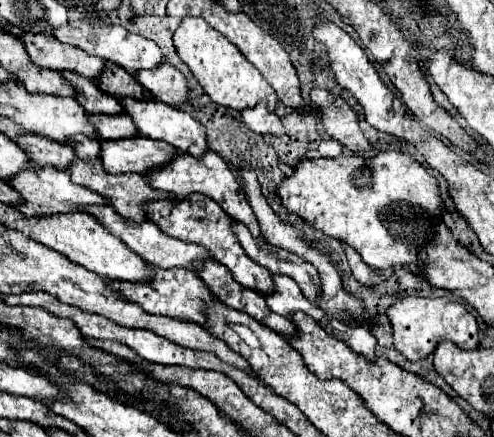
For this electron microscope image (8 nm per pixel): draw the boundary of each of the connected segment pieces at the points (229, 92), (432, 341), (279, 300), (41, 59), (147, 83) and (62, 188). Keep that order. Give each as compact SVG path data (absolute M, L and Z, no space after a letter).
M202 16L182 20L178 30L174 32L174 46L178 56L188 64L190 72L194 74L198 84L206 90L206 94L212 98L212 102L234 110L246 110L254 108L260 100L266 100L268 110L274 112L278 98L272 86L244 58L244 54L228 38L224 38L218 30L214 30Z
M408 296L394 302L386 310L392 330L394 330L394 346L408 360L422 360L432 354L444 338L458 344L462 350L478 348L478 324L476 318L466 310L464 304L452 302L448 298L418 298Z
M272 274L272 280L274 280L274 294L264 296L272 312L282 314L282 316L290 316L292 312L304 312L304 314L314 316L316 320L322 318L320 314L324 314L324 310L308 302L292 278L286 278L284 274Z
M24 32L20 40L26 46L26 52L34 60L34 64L44 66L48 70L70 70L76 74L82 74L90 80L98 80L104 60L86 54L84 50L76 46L66 46L58 42L54 36L48 34L32 34Z
M162 62L162 66L156 70L138 70L134 78L138 84L142 84L144 90L150 92L152 98L164 104L180 106L188 98L188 84L184 74L166 62Z
M34 164L34 170L22 170L22 174L18 174L18 178L10 178L10 186L22 194L22 206L14 206L16 210L20 210L26 216L44 216L44 214L64 214L64 212L80 212L84 206L90 204L108 204L106 198L102 198L100 194L78 186L70 180L70 172L68 170L54 170L54 166L38 166Z

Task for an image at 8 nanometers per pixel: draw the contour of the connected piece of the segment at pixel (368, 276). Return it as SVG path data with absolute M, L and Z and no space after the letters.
M346 246L346 258L348 258L348 264L350 264L350 270L352 270L352 276L360 282L360 284L366 284L366 286L374 286L374 284L380 284L384 282L386 278L392 276L392 268L386 268L386 270L378 270L378 268L372 268L368 264L362 262L362 258L358 256L358 252L350 246Z

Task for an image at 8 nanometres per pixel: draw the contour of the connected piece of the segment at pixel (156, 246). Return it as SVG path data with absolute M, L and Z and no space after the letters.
M90 206L88 214L94 214L94 218L98 218L98 222L102 222L102 226L106 226L116 238L122 238L122 242L126 242L126 246L130 246L130 250L136 250L136 254L140 258L144 258L146 262L150 262L158 268L188 268L188 270L194 270L194 266L192 266L194 260L210 258L210 254L202 246L170 238L154 222L128 220L128 218L116 214L112 206Z

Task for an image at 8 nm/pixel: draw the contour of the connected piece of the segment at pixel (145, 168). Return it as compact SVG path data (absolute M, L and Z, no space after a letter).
M146 136L102 140L100 158L102 166L110 174L146 174L152 168L160 168L176 154L176 150L166 144Z

